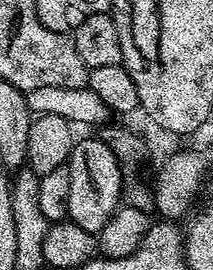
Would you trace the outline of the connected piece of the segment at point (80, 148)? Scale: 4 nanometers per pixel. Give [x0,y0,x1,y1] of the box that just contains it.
[67,136,123,235]

